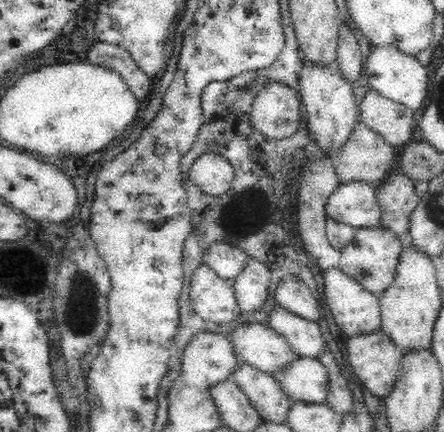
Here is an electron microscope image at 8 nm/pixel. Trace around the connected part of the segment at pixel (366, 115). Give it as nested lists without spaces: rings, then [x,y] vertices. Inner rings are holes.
[[[370,90],[358,106],[359,121],[374,130],[392,147],[409,143],[417,124],[418,114],[399,102]]]

